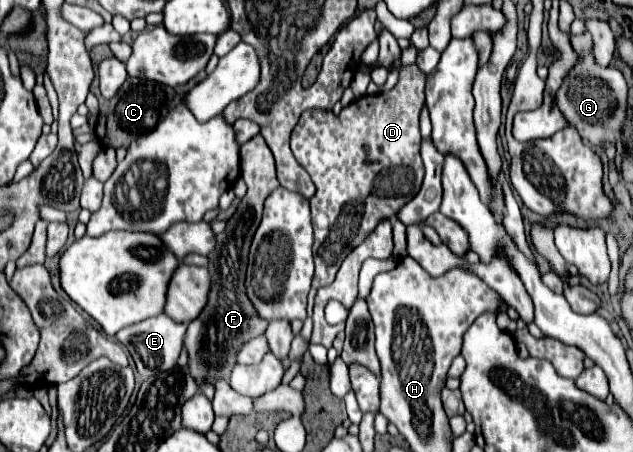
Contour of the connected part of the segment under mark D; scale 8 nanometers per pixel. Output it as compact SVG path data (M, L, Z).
M418 64L402 66L398 84L382 94L362 96L350 106L342 108L336 116L332 110L306 110L290 136L290 148L294 158L312 176L318 192L310 198L312 224L314 224L314 264L316 274L314 288L326 286L334 280L342 260L354 250L382 218L394 218L398 210L418 194L424 178L424 164L420 158L420 112L426 104L424 98L426 74L418 70Z

